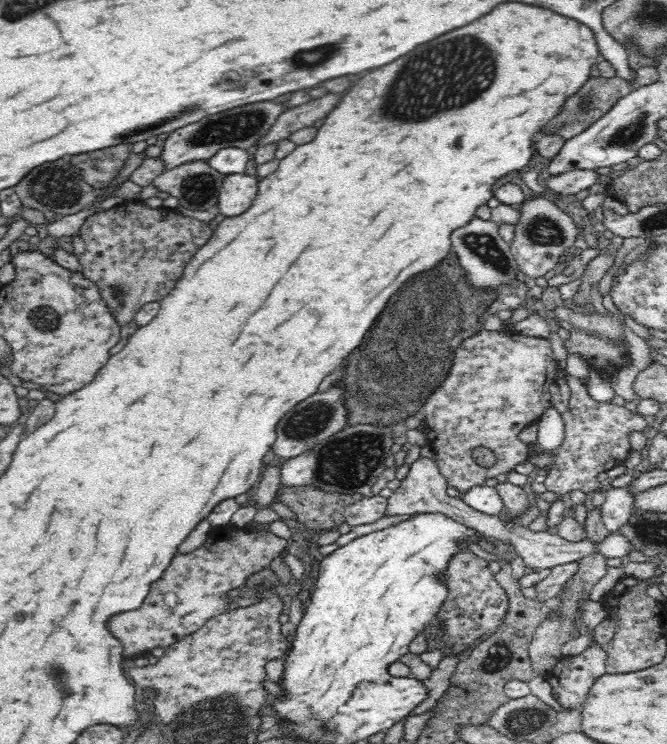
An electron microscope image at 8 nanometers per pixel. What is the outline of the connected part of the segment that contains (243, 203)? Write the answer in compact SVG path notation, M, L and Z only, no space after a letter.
M228 174L219 192L216 212L226 217L238 216L252 206L258 190L256 175Z

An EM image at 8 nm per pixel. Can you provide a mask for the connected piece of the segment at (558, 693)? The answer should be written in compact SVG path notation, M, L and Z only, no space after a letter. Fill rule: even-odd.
M595 641L582 653L558 662L547 673L547 681L558 704L568 710L580 709L594 682L606 673L606 658L604 647Z

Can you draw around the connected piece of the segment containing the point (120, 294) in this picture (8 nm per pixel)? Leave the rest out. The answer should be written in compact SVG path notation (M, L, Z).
M138 199L124 201L109 210L96 211L86 218L76 235L72 236L73 254L82 265L82 273L99 288L101 297L117 324L126 326L134 320L137 312L148 302L158 301L174 288L178 278L182 278L186 264L195 252L204 246L214 231L206 221L183 216L175 209L151 208Z

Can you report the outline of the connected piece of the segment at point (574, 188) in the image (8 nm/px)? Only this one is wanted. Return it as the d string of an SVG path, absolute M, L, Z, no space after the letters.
M570 170L558 176L541 177L541 183L548 189L560 195L578 194L578 192L590 189L594 184L606 182L605 178L594 170Z

